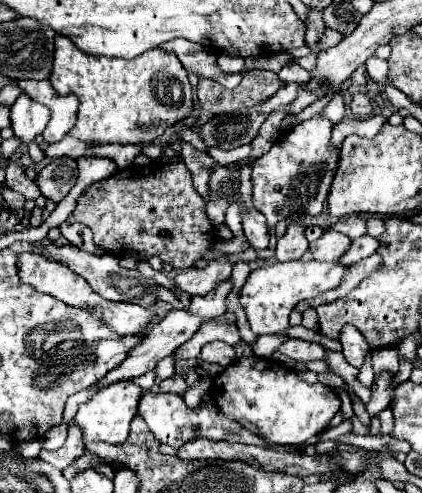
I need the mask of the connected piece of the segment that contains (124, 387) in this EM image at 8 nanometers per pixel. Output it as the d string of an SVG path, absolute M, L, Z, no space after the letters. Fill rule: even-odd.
M118 381L108 385L106 389L98 391L90 401L82 403L78 407L78 413L74 417L74 425L82 429L84 443L88 441L106 441L106 443L124 443L128 439L130 421L138 411L138 397L142 389L134 385L132 381Z

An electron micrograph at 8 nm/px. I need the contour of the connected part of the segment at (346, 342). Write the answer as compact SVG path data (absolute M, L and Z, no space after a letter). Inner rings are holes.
M346 325L340 333L340 343L342 343L342 353L346 357L346 361L360 369L366 361L366 353L370 351L366 339L362 337L362 333L358 333L358 329L354 329L352 325Z

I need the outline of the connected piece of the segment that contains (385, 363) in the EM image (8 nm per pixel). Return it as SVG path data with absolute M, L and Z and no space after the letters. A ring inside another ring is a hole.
M384 347L372 351L372 367L376 375L382 375L382 371L398 373L398 349L396 347Z

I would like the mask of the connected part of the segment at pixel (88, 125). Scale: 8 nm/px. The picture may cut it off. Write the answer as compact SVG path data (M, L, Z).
M56 35L50 83L56 93L76 95L80 99L78 123L68 135L90 147L106 143L152 143L168 125L182 121L192 111L192 87L186 69L174 53L158 47L136 59L94 57L78 51L68 37Z

